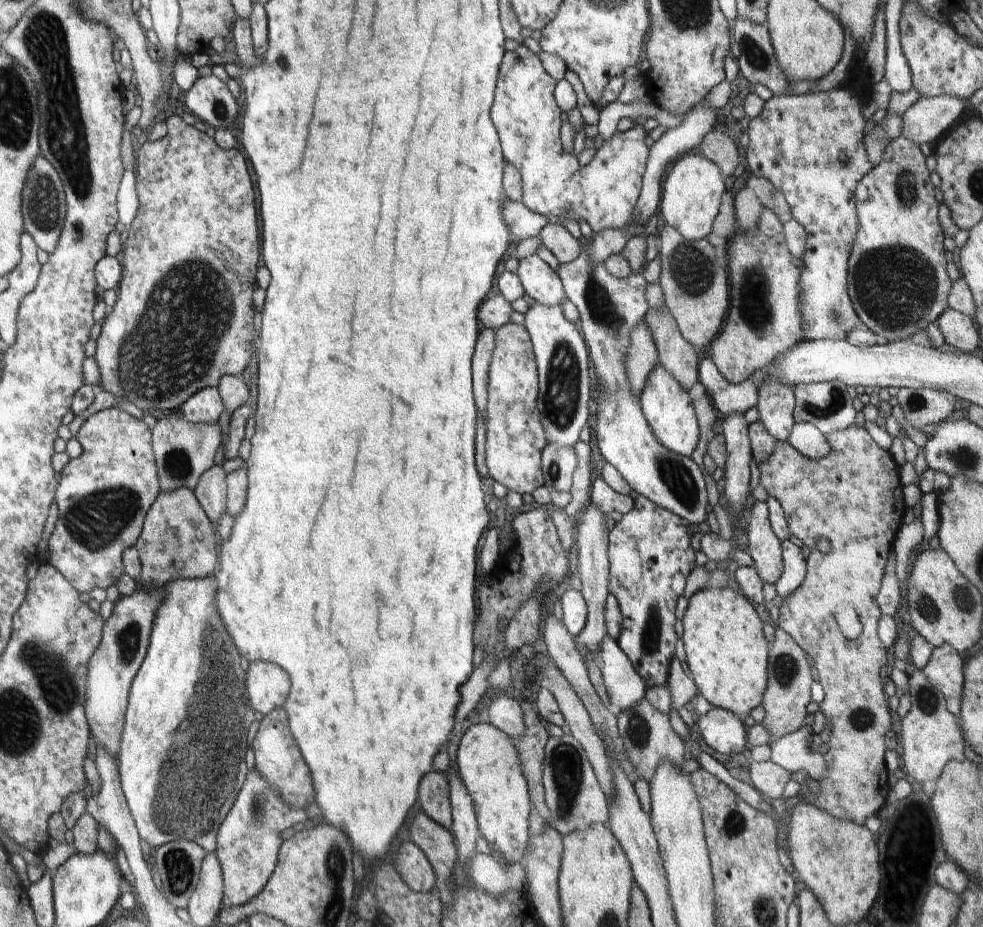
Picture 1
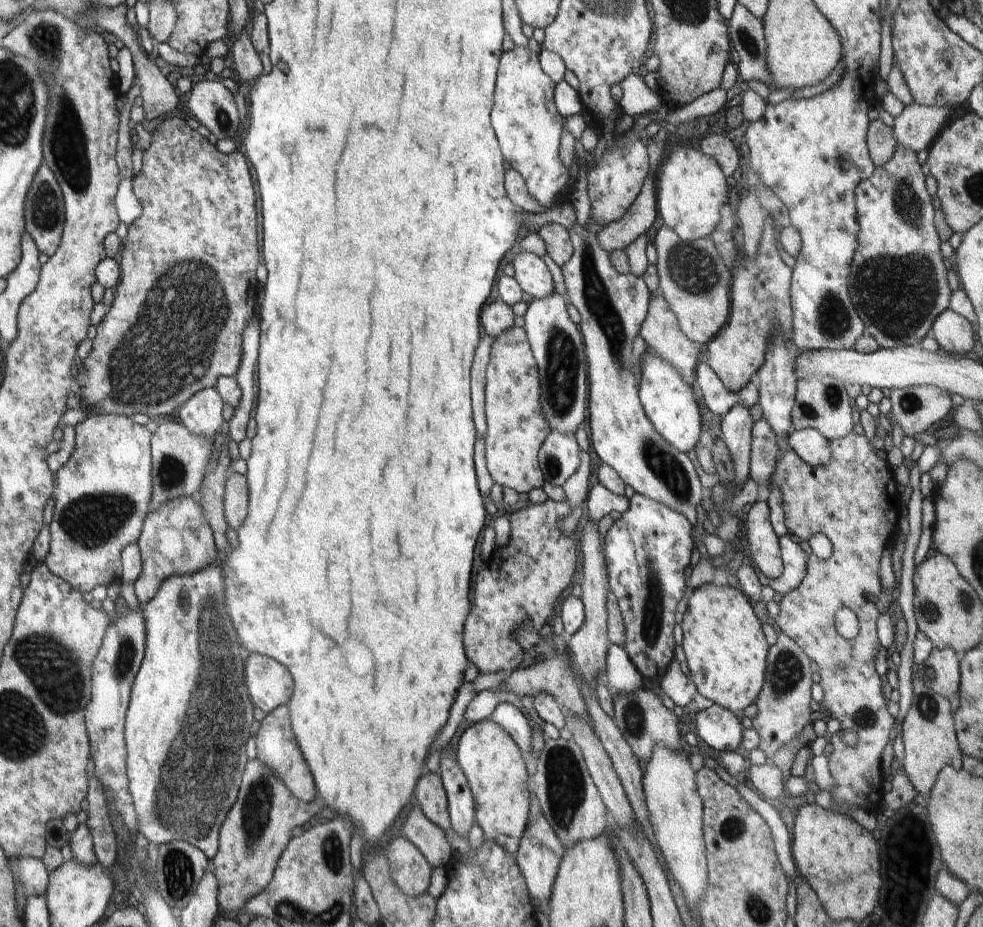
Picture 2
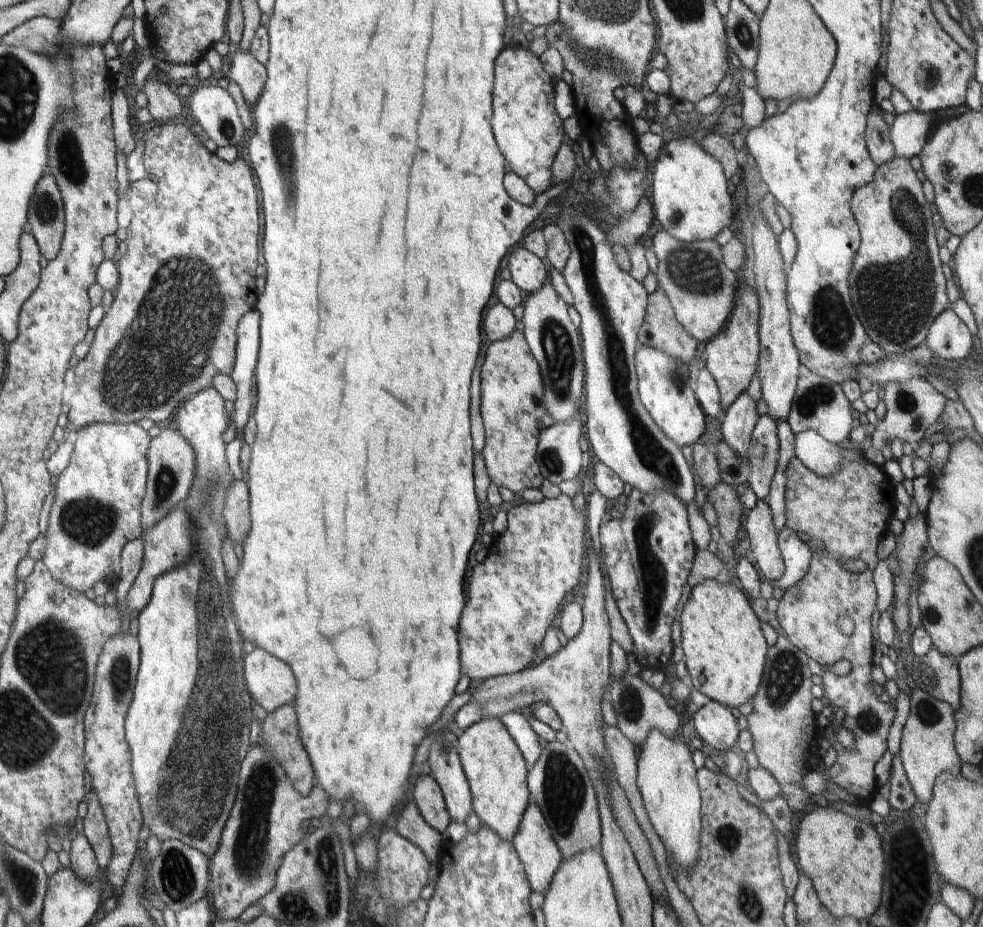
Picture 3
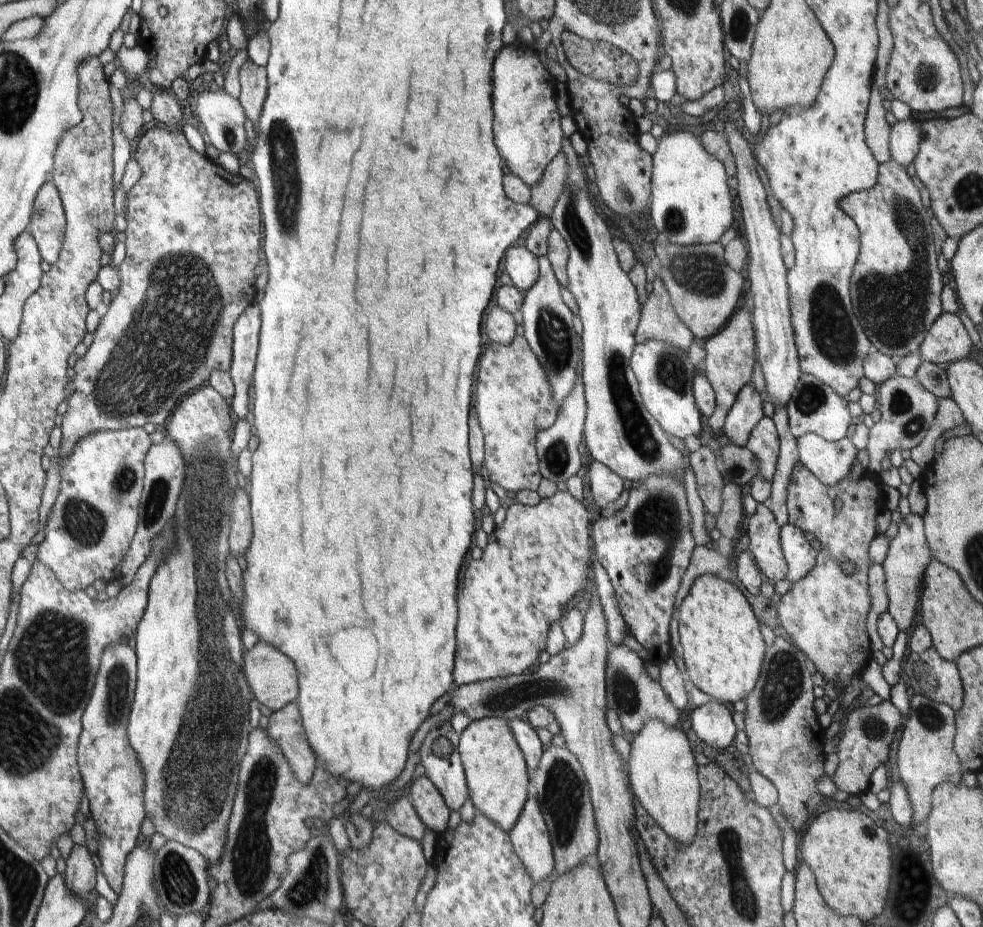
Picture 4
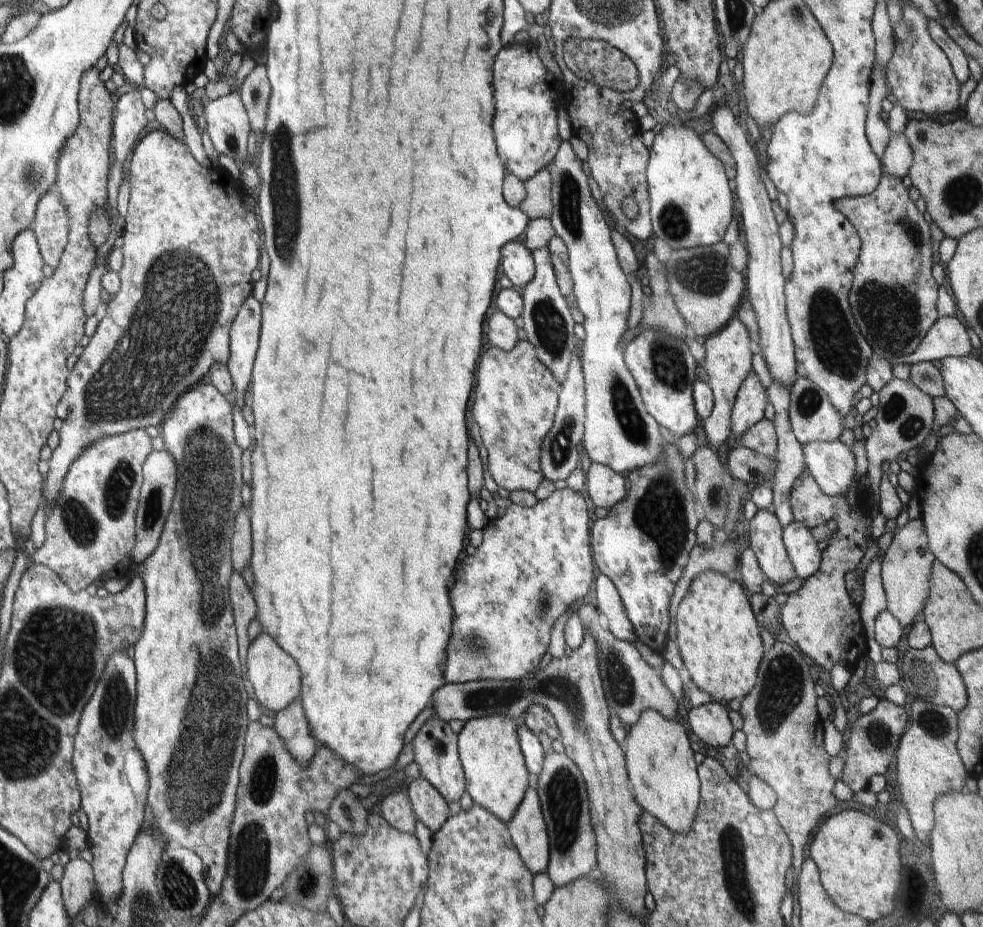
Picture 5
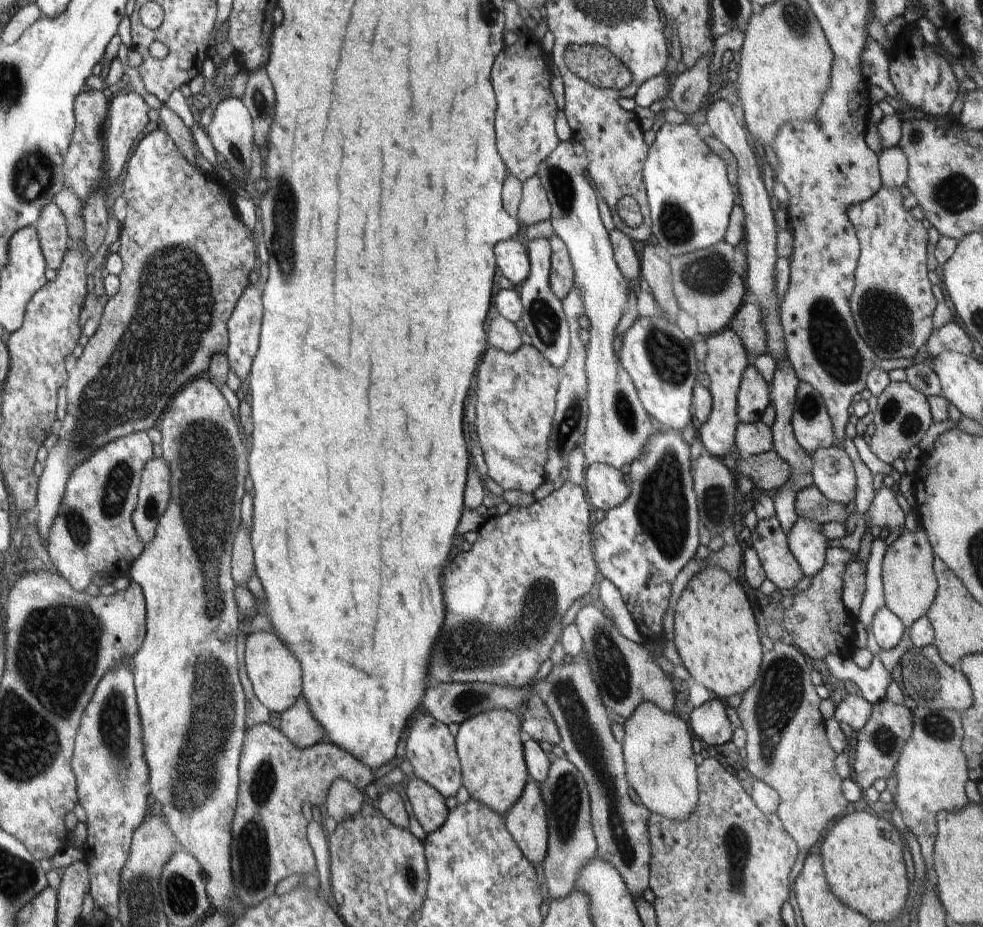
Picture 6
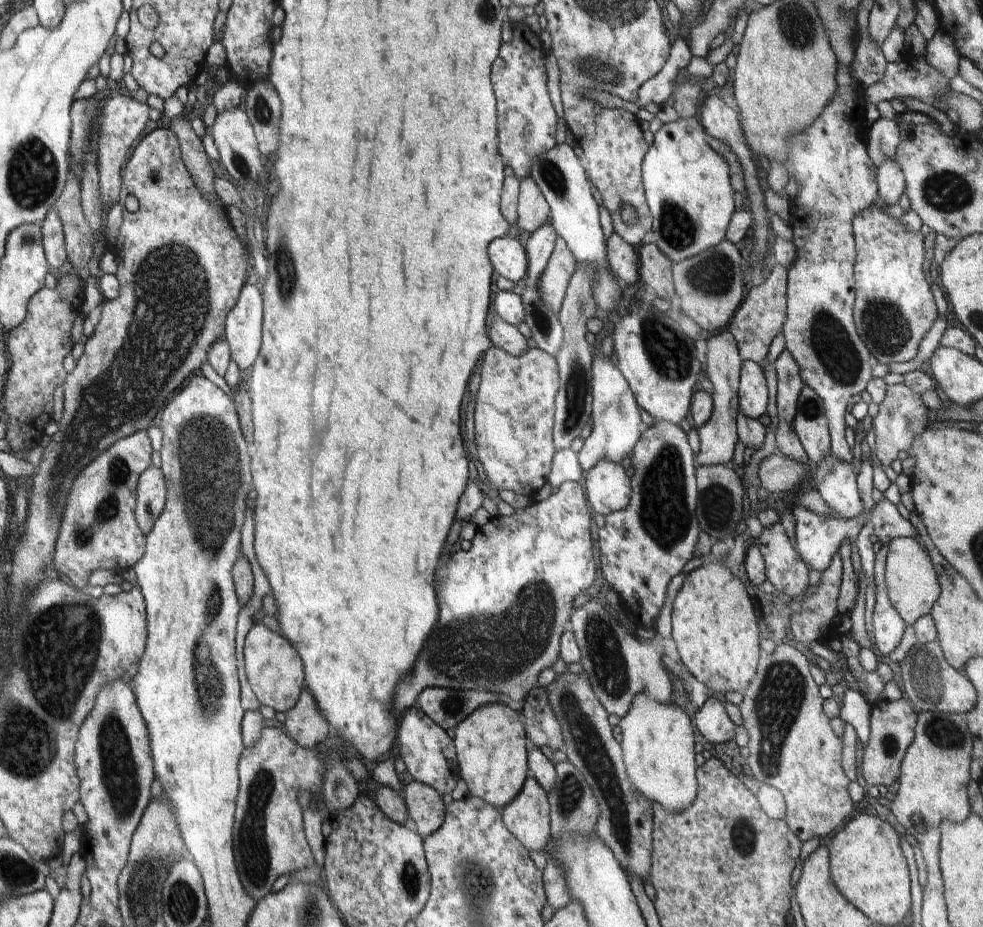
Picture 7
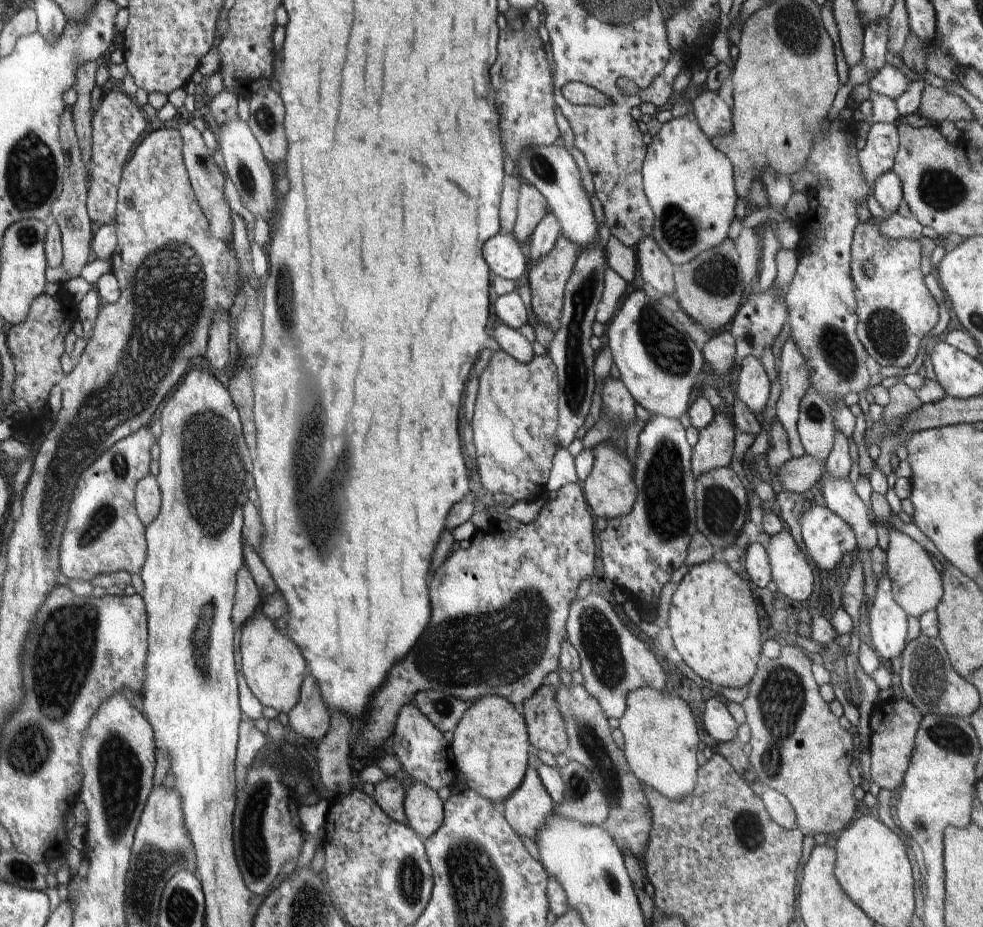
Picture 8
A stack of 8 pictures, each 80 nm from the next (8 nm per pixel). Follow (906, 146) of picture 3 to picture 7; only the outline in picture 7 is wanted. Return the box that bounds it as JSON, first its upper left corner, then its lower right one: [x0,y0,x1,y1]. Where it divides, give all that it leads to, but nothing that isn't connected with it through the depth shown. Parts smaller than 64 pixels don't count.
[877,158,906,204]

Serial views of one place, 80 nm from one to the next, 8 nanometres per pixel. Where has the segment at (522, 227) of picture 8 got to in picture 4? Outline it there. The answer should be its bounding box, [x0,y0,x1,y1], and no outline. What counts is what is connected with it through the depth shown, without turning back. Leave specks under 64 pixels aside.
[526,153,567,217]

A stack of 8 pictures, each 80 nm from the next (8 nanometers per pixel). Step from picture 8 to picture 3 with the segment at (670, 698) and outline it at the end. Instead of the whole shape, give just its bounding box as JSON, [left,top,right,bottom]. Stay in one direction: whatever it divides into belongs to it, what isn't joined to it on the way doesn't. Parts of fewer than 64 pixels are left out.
[636,728,702,871]

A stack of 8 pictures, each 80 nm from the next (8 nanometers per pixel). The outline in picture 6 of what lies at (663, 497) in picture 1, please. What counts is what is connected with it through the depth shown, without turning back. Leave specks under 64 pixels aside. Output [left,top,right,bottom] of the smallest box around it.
[537,141,655,469]

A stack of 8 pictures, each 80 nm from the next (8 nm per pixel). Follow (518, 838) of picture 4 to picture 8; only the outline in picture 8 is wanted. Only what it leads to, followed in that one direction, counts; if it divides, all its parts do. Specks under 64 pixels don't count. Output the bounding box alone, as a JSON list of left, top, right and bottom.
[502,766,554,841]

